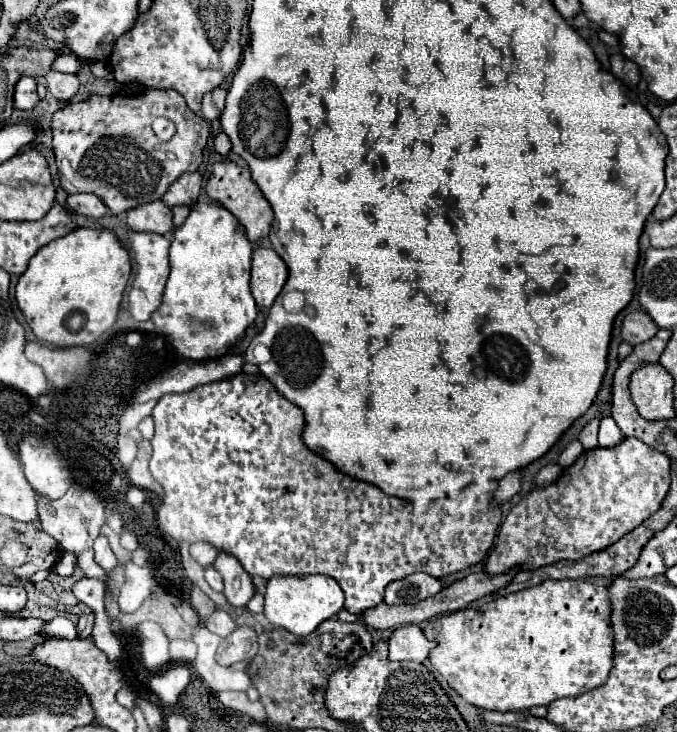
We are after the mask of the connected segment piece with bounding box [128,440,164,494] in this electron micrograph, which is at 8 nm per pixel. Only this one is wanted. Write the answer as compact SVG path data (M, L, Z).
M148 440L138 442L138 454L136 454L132 466L128 468L128 476L130 476L132 484L138 486L138 488L150 490L150 492L156 492L156 494L164 494L164 492L162 492L162 486L152 478L152 474L150 474L150 470L148 470L150 452L152 452L152 446L150 446Z

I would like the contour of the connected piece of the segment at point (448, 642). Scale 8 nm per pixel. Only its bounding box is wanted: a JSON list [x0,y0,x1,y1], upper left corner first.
[424,578,614,712]

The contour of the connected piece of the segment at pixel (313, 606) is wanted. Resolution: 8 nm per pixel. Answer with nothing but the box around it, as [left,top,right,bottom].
[264,576,344,636]

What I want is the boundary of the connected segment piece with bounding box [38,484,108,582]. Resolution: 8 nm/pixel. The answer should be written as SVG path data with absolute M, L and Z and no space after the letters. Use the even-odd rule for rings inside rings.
M73 484L67 494L58 500L52 501L48 496L38 496L38 518L40 518L42 530L50 534L60 544L60 548L80 552L80 570L86 576L102 578L108 582L108 576L104 574L104 570L94 562L94 552L92 552L92 542L100 534L100 526L106 520L104 504L95 492L79 484Z

